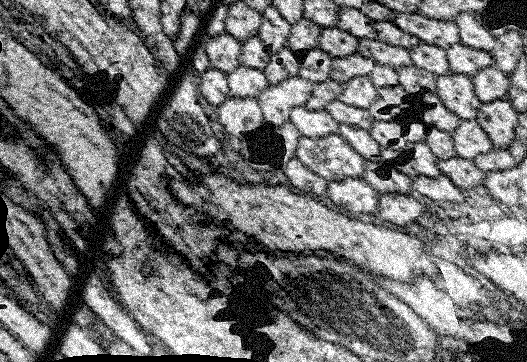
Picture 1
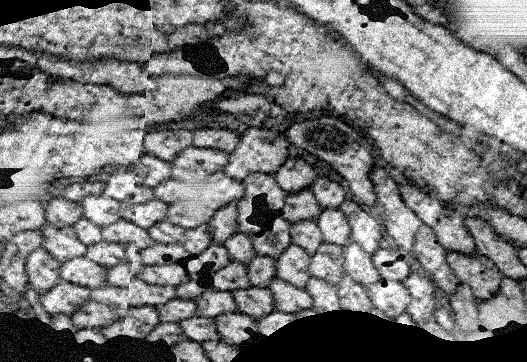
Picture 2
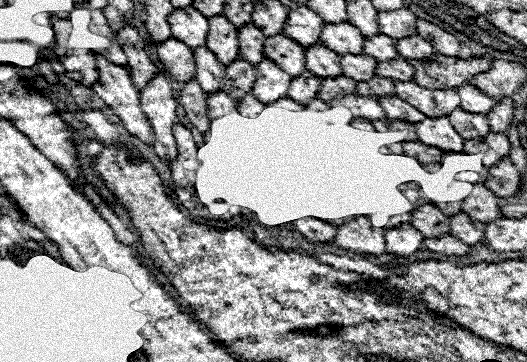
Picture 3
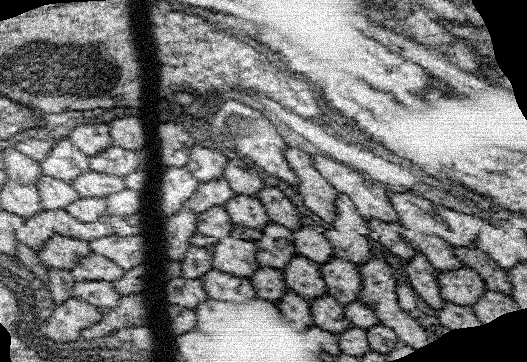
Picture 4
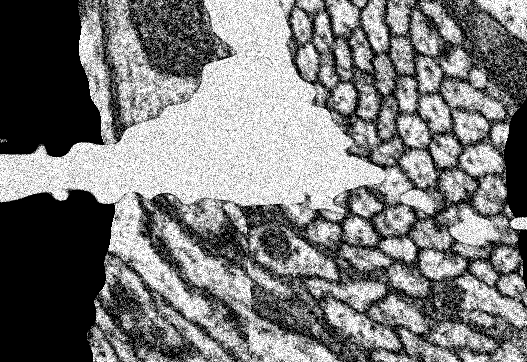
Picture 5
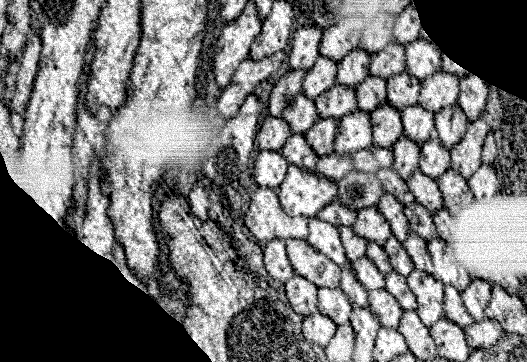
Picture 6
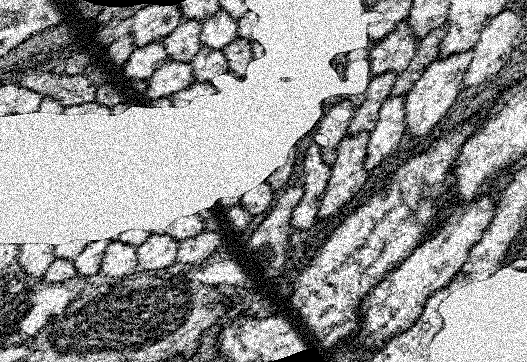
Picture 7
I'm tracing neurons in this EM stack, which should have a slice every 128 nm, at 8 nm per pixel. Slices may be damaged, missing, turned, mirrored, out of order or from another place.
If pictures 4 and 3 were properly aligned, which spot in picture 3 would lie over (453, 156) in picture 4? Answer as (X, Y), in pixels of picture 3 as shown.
(33, 114)

